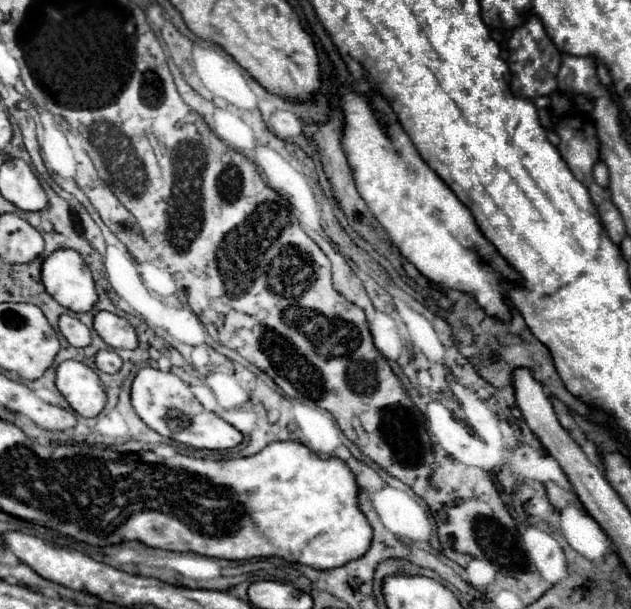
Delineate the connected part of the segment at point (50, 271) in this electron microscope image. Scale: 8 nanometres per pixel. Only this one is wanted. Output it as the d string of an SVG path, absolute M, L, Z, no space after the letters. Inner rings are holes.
M54 250L44 258L40 276L46 292L72 312L86 312L98 300L92 274L76 250Z

